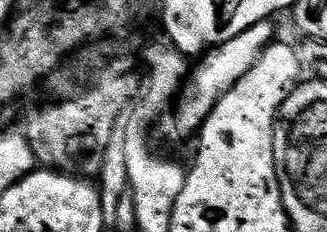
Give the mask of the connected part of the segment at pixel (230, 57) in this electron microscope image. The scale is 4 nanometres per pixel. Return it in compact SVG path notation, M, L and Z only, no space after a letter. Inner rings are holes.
M273 20L261 21L248 31L244 31L236 39L218 46L217 49L209 50L197 62L198 66L194 69L194 74L189 74L190 86L181 90L177 98L178 114L174 117L174 129L178 133L190 133L201 130L202 124L206 122L206 116L216 107L219 99L228 92L260 59L260 55L275 40ZM202 61L202 62L201 62ZM186 89L186 90L185 90ZM182 97L182 98L181 98Z

